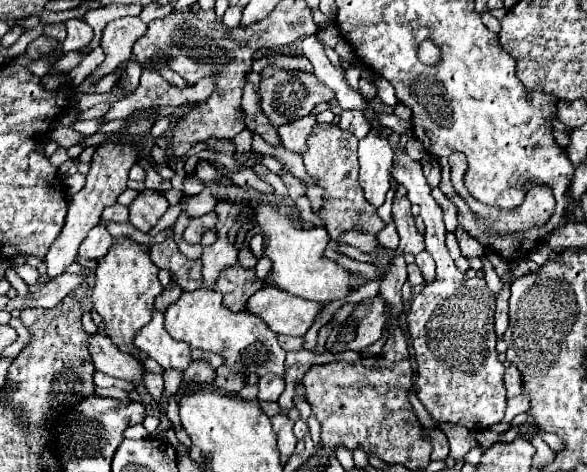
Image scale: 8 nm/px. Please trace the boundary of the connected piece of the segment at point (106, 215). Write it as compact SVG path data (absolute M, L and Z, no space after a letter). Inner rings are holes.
M113 204L113 206L105 208L105 212L103 212L101 218L107 220L107 222L127 222L127 218L129 218L129 214L127 214L127 206Z

